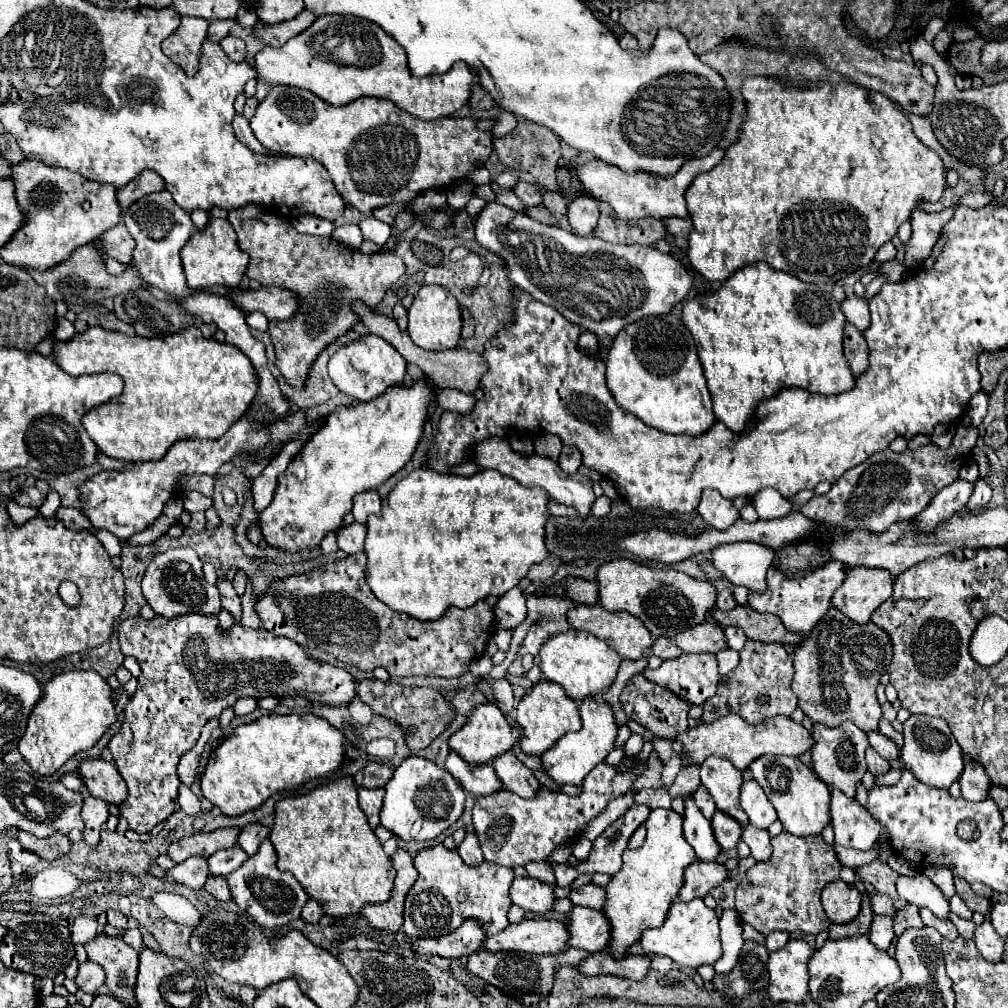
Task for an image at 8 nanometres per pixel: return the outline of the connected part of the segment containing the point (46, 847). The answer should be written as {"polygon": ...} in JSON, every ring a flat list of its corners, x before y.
{"polygon":[[18,830,18,832,16,832,16,840,22,844,24,850,36,852,36,854,38,854,40,858,44,858,44,860,60,858,60,856,68,854,68,852,70,852,70,846,72,846,72,842,68,840,68,836,62,834,62,832,54,832,54,834,48,836,48,838,36,838,36,836,32,836,30,832]]}

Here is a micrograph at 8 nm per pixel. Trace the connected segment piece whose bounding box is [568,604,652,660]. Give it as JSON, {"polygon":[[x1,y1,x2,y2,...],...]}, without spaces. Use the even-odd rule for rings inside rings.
{"polygon":[[578,604,578,606,574,606,568,612,568,622,572,628,586,630,586,632,598,636,600,640,604,640,606,644,610,644,624,660,638,660,652,646,652,634,646,630,646,626,636,616,626,614,626,612,608,612,600,604,594,604,594,606]]}

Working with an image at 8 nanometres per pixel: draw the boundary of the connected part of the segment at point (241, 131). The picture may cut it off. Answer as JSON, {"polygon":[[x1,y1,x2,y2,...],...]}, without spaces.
{"polygon":[[236,114,236,116,234,116,234,132,236,132,236,138,238,138,244,146,248,146,252,152,262,154,262,156,274,156,272,152,266,152,266,148,258,144,258,140,256,140,254,132,250,130,248,120,246,120,244,116,240,116,240,114]]}

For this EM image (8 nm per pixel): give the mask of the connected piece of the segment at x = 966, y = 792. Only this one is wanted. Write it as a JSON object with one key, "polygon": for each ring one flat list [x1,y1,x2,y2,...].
{"polygon":[[968,762,964,766,964,772,958,778,958,782,960,782,960,792,966,800,984,800,986,798,990,778,986,776,984,768,978,762]]}

